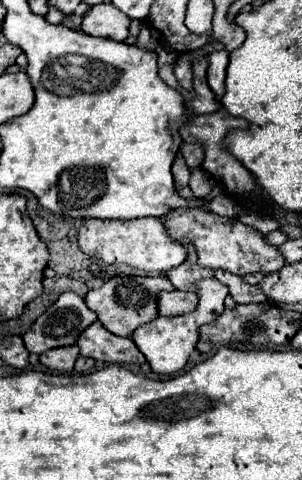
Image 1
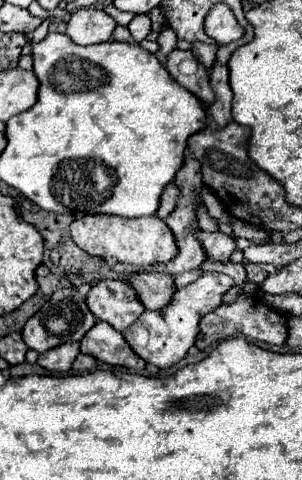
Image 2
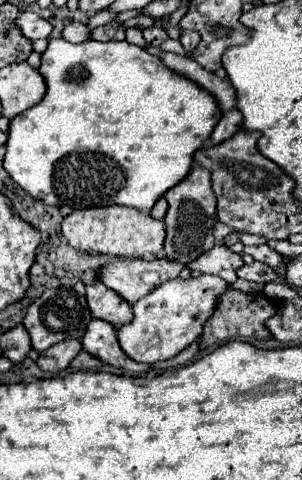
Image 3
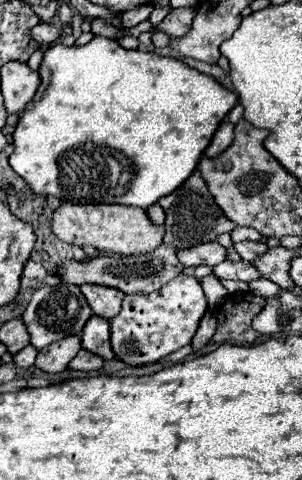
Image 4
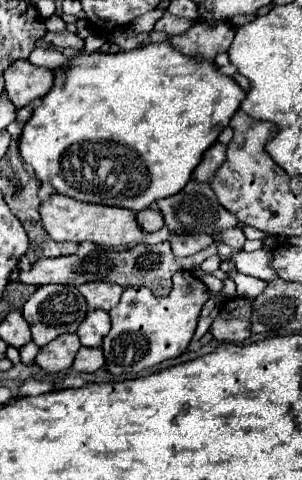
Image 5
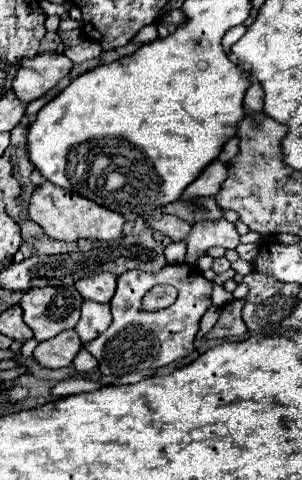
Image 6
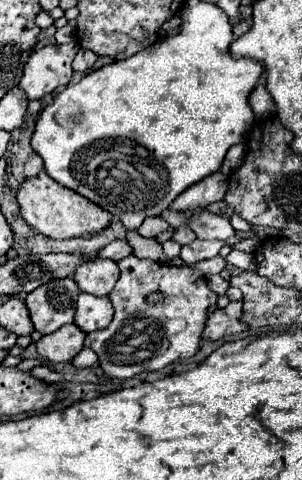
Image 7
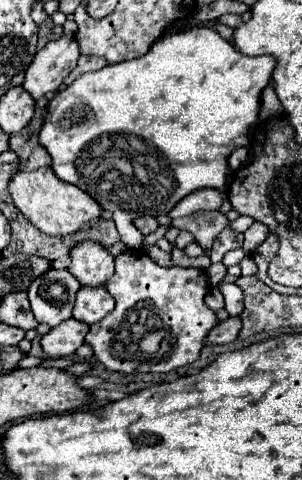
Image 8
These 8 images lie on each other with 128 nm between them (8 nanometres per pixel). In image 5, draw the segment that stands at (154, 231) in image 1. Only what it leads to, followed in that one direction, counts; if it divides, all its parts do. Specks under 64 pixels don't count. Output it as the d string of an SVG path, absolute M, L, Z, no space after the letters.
M52 194L48 202L40 206L42 222L46 232L56 240L56 242L84 242L90 240L96 246L108 246L108 248L134 248L138 244L160 244L170 238L168 228L164 226L158 232L144 232L140 224L136 222L136 214L132 210L124 208L112 208L112 206L96 206L96 204L86 204L72 200L68 196Z

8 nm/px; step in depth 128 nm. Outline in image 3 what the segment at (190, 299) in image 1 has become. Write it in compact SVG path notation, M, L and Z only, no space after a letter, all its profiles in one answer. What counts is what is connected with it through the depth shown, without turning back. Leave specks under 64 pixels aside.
M138 258L138 260L116 260L102 268L100 282L116 290L126 302L136 304L142 296L152 292L158 284L178 278L184 266L166 258Z

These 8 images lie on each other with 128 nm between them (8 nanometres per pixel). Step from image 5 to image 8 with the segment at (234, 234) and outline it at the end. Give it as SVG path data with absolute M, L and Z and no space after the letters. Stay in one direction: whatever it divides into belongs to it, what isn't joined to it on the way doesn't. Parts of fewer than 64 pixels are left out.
M212 210L212 212L196 212L196 214L190 214L190 216L184 216L184 218L176 218L172 220L172 224L178 228L178 230L188 230L194 234L196 242L202 246L202 248L210 248L214 244L214 240L218 238L218 234L228 228L230 220L218 212L218 210Z

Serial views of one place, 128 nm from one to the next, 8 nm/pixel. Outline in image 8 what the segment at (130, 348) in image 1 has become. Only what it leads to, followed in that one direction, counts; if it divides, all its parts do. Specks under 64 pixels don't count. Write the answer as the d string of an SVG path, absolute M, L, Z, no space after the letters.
M80 288L74 304L74 318L88 326L100 322L114 310L114 298L106 288Z

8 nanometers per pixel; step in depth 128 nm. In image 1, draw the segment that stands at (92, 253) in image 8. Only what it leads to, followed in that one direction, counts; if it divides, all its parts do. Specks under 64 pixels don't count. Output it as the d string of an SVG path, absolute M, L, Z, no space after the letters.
M114 276L108 282L104 282L100 288L90 290L86 294L86 304L90 310L96 310L98 320L116 336L130 338L132 332L146 324L148 320L154 320L160 316L158 312L158 296L160 292L174 290L168 278L152 278L152 276Z

